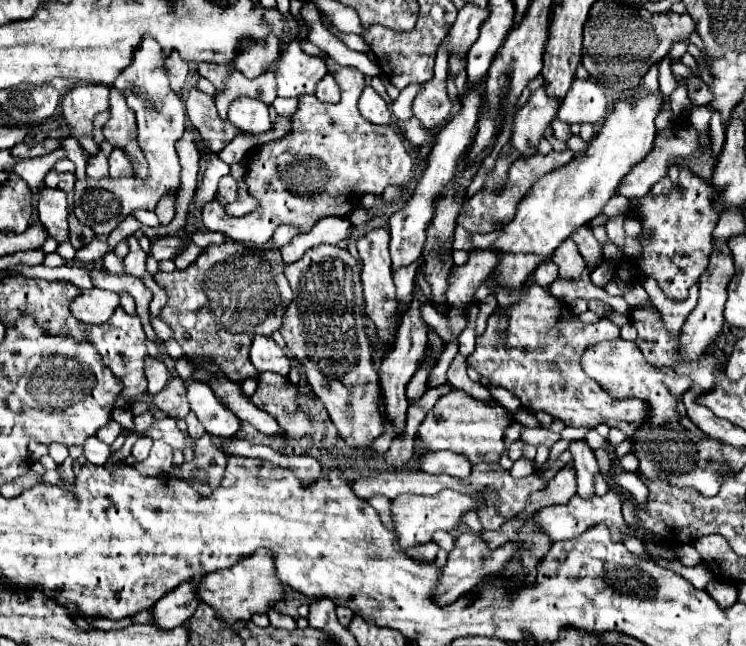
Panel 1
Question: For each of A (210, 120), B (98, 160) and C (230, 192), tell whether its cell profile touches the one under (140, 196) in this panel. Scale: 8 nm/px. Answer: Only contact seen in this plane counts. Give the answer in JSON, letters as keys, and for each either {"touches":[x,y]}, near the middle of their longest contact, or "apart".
{"A":{"touches":[184,110]},"B":{"touches":[97,178]},"C":"apart"}

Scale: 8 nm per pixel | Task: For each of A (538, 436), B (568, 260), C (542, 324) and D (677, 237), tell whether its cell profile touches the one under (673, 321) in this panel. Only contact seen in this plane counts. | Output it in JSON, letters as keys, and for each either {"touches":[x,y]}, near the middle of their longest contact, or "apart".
{"A":"apart","B":"apart","C":"apart","D":{"touches":[664,292]}}

